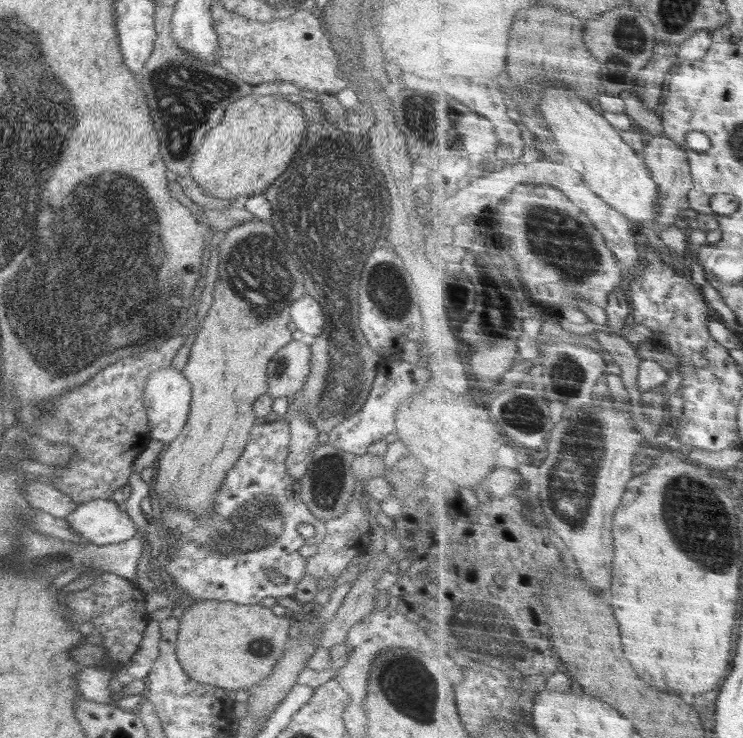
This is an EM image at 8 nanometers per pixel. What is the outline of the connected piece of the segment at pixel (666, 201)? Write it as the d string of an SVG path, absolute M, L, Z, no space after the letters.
M668 134L653 136L644 154L645 162L653 171L653 177L661 186L661 216L654 222L653 232L662 232L678 222L678 216L691 208L690 195L695 185L691 162L687 150L680 142L670 138Z

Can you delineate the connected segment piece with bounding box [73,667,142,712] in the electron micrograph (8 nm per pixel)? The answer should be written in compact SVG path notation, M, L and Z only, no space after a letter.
M80 667L75 674L75 687L84 699L89 699L100 704L114 705L123 711L132 711L140 702L142 694L131 695L126 698L120 694L112 693L108 684L114 676L113 670L97 667Z

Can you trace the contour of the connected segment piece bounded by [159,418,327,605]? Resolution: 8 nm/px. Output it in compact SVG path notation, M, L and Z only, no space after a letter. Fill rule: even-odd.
M279 419L267 423L259 420L250 429L251 437L236 464L226 473L222 486L218 489L215 501L211 506L211 513L207 519L199 521L193 519L188 511L183 511L174 505L159 503L160 522L175 532L177 543L175 551L166 560L166 574L172 578L180 592L180 599L187 602L208 599L215 601L232 601L241 605L260 605L263 598L293 597L296 586L306 574L306 559L298 550L305 544L321 543L327 536L324 521L318 520L300 498L301 484L289 478L286 468L286 459L290 452L290 428L288 419ZM302 522L309 522L316 529L316 534L305 539L298 533L296 527ZM266 568L278 570L286 576L286 583L274 585L266 576Z

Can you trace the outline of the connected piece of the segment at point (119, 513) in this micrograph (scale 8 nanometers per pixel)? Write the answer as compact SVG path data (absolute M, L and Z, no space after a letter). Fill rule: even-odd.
M96 499L79 503L65 519L69 522L72 530L75 530L87 542L92 542L98 546L118 544L139 535L131 516L125 511L125 505L115 503L110 499Z

